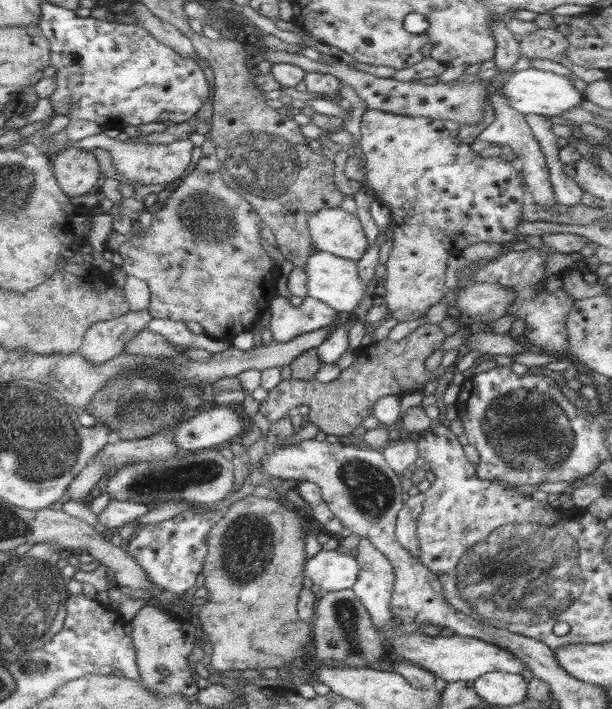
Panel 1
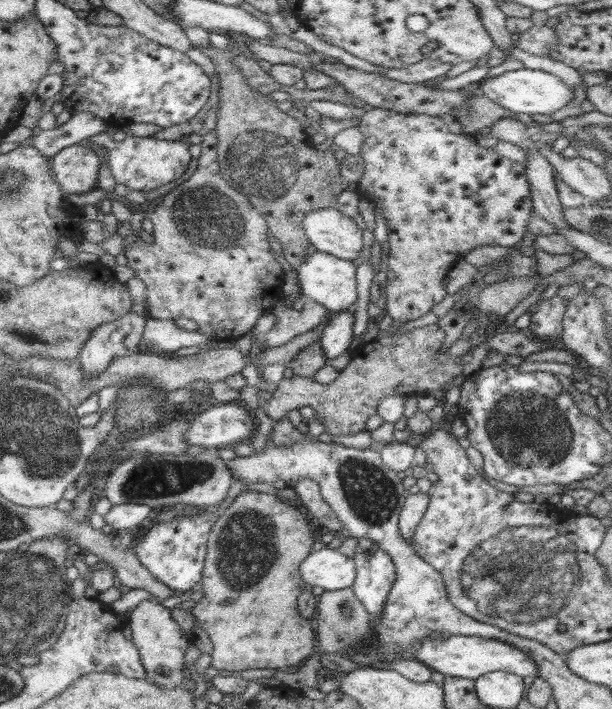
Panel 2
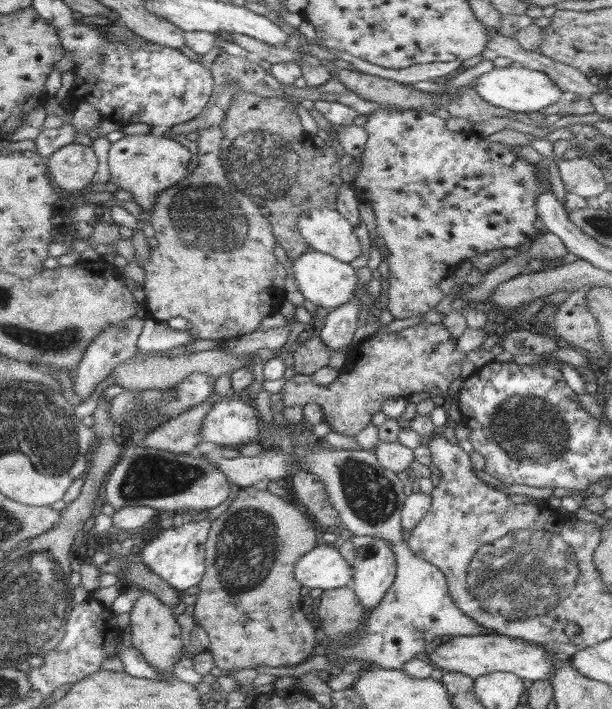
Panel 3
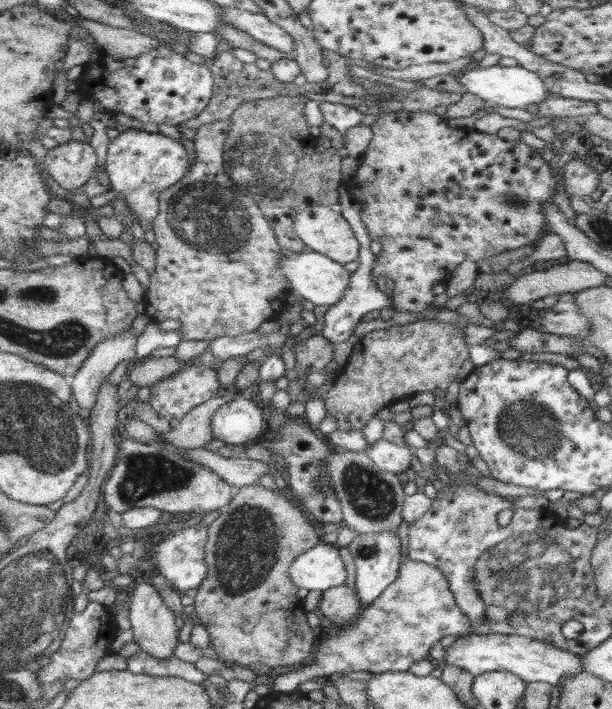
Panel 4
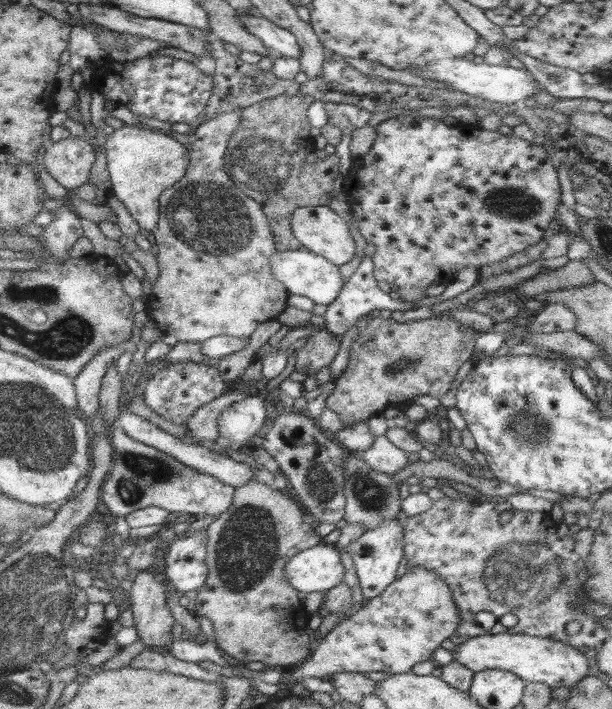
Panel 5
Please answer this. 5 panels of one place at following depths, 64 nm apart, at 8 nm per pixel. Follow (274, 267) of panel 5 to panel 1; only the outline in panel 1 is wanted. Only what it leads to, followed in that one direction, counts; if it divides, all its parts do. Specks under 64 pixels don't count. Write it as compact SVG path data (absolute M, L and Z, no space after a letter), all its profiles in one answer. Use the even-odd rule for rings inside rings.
M318 250L312 252L303 270L307 279L308 296L328 304L332 310L336 310L340 315L352 316L352 312L359 305L364 294L371 292L359 278L356 262L339 258L329 252Z

